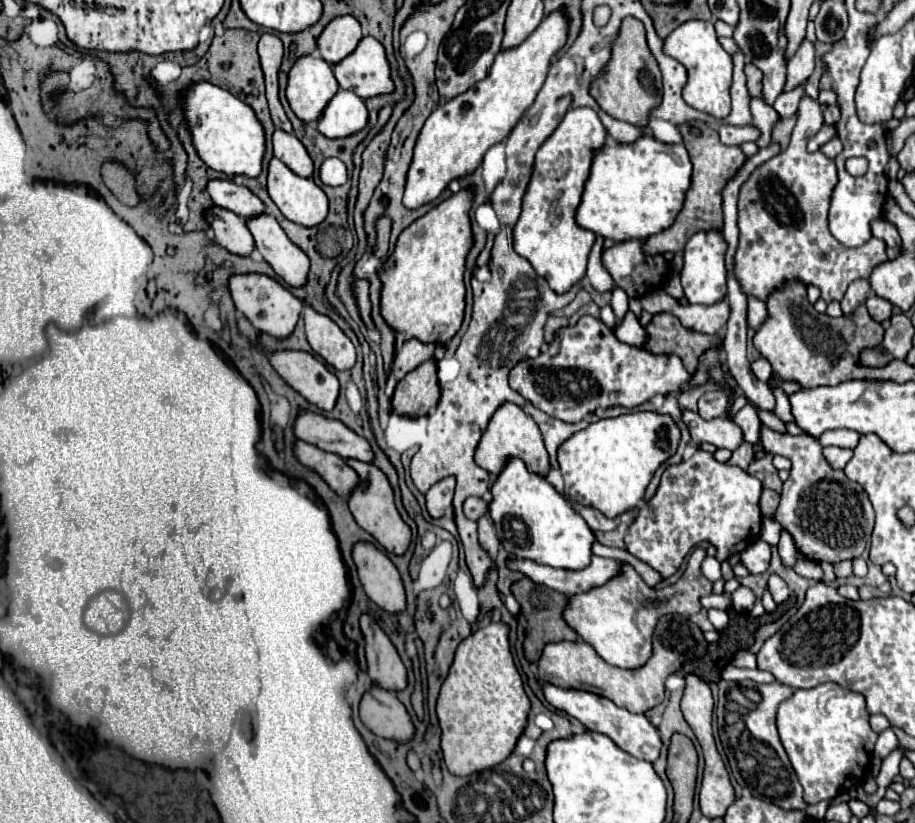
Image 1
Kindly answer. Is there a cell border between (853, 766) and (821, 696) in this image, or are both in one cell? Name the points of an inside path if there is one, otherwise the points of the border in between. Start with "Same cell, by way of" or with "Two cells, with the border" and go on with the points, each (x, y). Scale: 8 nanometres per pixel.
Same cell, by way of (826, 744)

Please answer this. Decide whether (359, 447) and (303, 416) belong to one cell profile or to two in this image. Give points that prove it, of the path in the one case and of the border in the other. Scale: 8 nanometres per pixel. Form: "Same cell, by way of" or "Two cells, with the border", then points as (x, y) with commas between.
Same cell, by way of (358, 446)

